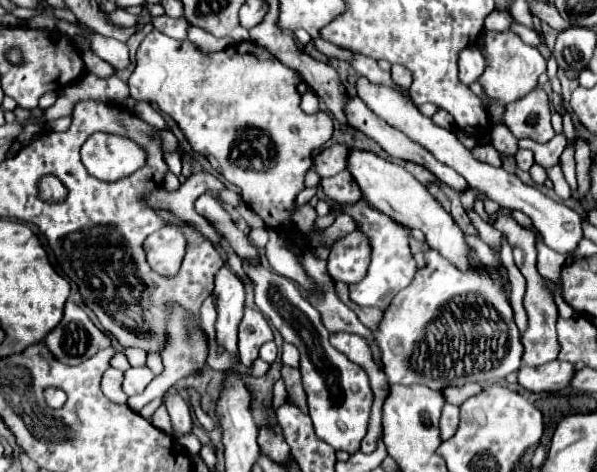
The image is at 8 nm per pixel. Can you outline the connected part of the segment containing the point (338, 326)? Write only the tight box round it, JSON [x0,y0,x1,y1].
[127,30,381,366]

